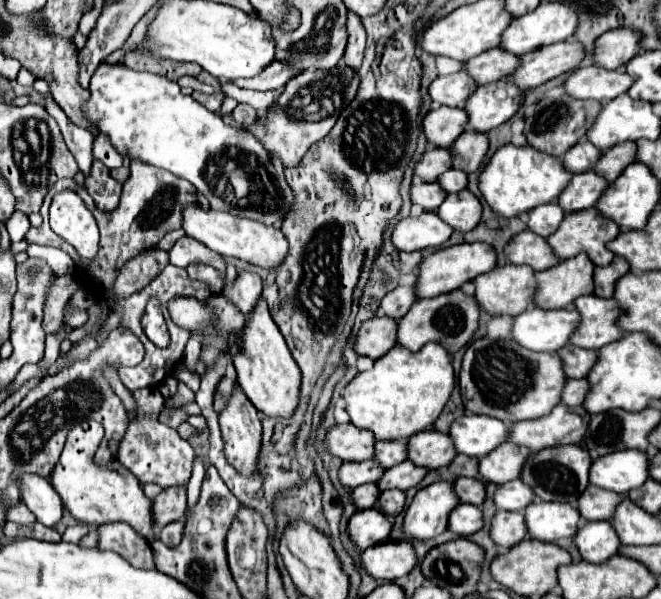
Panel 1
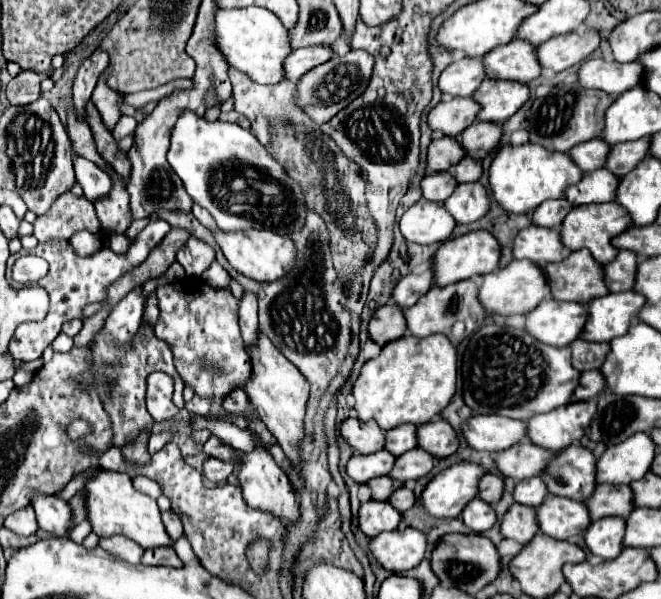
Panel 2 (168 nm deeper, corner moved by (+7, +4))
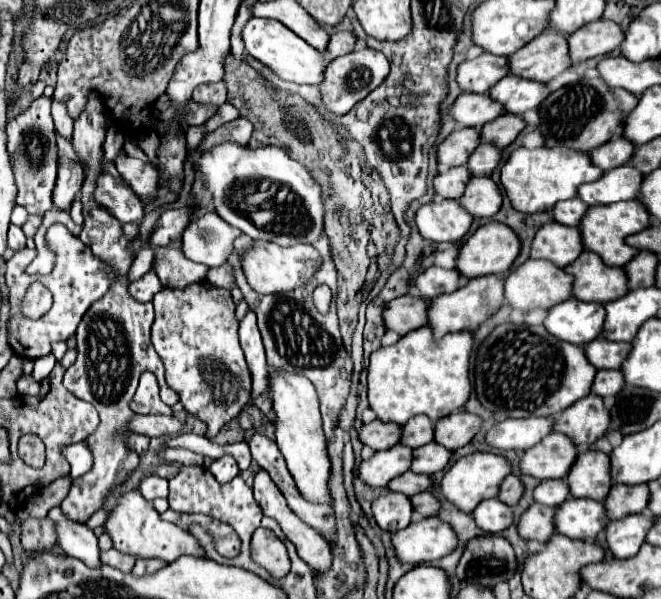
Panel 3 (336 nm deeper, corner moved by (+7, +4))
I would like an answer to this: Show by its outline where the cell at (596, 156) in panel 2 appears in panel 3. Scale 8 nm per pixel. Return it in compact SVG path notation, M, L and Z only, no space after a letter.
M615 138L613 142L607 142L607 146L595 148L591 152L591 160L595 166L601 166L603 170L613 170L615 166L627 164L633 152L635 152L635 146L631 146L627 138Z

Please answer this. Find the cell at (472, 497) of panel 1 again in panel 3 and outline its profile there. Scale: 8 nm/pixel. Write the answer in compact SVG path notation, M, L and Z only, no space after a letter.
M509 474L509 476L505 478L505 482L501 484L499 500L501 500L501 502L505 502L505 504L509 504L509 506L517 506L519 498L523 496L523 490L525 490L525 486L523 486L521 478L519 478L519 476Z

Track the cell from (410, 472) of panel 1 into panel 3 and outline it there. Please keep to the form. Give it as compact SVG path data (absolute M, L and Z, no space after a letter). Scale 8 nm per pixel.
M431 442L427 446L421 446L413 452L413 464L411 464L411 470L417 472L417 474L435 474L439 470L443 470L449 460L451 460L451 450L447 450L445 446L437 444L437 442Z

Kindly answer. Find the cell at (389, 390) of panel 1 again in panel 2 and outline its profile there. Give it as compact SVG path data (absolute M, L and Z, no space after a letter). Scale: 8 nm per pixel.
M431 334L431 338L403 336L381 348L381 354L367 360L353 384L357 418L375 420L381 430L401 424L425 424L439 416L455 394L457 352L447 336Z

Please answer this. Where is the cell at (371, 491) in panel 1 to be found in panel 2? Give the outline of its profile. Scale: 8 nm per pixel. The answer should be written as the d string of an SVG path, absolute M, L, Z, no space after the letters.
M379 476L371 482L367 482L367 486L371 488L371 498L373 500L387 500L391 496L391 492L401 486L401 482L391 480L389 476Z

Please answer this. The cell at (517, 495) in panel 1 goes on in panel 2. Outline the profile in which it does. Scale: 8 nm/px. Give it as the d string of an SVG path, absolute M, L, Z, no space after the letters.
M525 478L521 482L517 482L515 490L513 490L513 500L517 504L525 504L525 506L539 506L539 502L543 502L543 498L547 496L547 488L543 486L541 478Z

